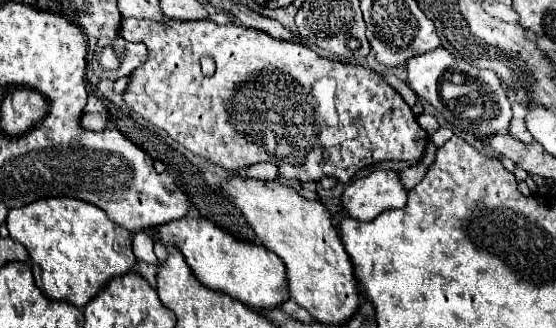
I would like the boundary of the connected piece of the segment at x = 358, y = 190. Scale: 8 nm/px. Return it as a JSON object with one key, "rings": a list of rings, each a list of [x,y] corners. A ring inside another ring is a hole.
{"rings":[[[375,170],[369,176],[357,178],[343,192],[343,206],[355,220],[373,220],[389,208],[405,208],[407,188],[393,170]]]}

